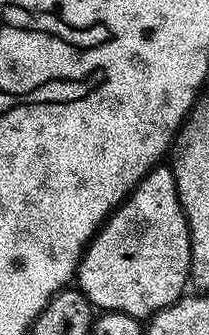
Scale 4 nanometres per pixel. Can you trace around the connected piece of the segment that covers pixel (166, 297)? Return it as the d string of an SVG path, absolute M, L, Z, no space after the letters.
M157 167L136 184L135 189L125 197L124 204L112 210L112 216L89 241L78 266L78 288L97 310L150 319L185 296L187 289L184 288L189 288L191 268L192 244L188 220L182 211L174 175L171 168Z

